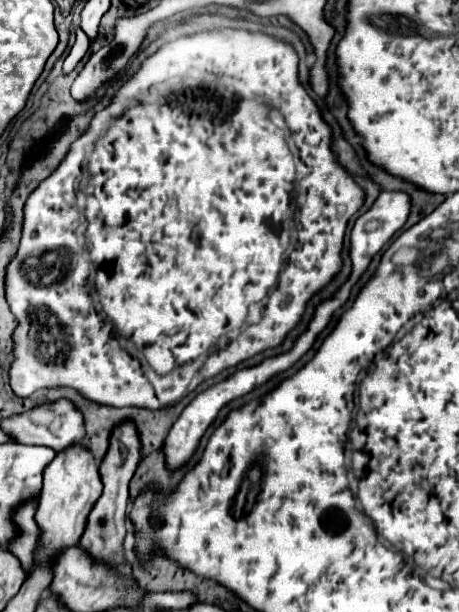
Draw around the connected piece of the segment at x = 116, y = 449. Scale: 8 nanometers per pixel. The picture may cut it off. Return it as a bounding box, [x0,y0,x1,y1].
[80,421,140,561]

